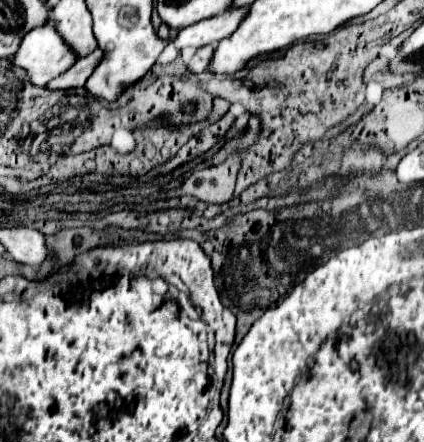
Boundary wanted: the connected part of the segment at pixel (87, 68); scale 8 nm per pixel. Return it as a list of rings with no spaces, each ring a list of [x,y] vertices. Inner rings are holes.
[[[97,47],[93,53],[89,53],[87,57],[81,57],[81,59],[77,59],[75,61],[75,65],[73,67],[69,67],[65,73],[61,73],[57,79],[53,79],[53,81],[49,81],[49,89],[63,89],[63,91],[67,91],[67,89],[79,89],[79,87],[83,87],[85,85],[85,81],[89,79],[89,75],[95,71],[95,67],[99,65],[99,61],[101,61],[101,57],[103,57],[103,51]]]

